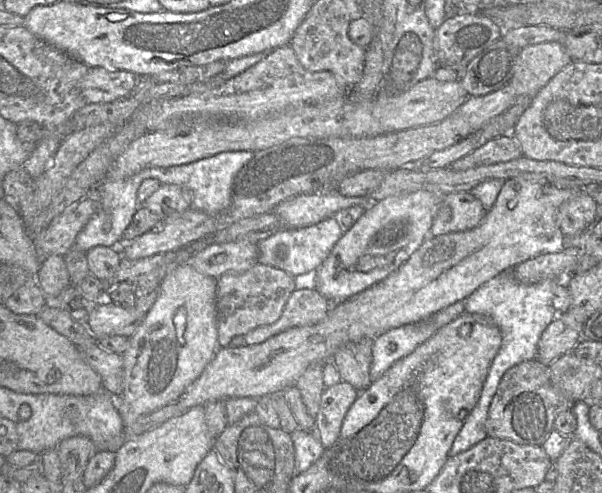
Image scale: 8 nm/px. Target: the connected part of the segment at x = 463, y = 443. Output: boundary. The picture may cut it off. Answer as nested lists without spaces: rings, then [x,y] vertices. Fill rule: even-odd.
[[[508,269],[481,285],[462,301],[466,312],[488,316],[497,324],[502,334],[502,343],[489,367],[479,400],[455,437],[449,456],[469,450],[488,436],[486,421],[489,407],[504,373],[521,362],[536,359],[540,337],[558,315],[552,301],[556,284],[554,280],[544,280],[532,285],[522,284],[515,279],[512,269]]]

